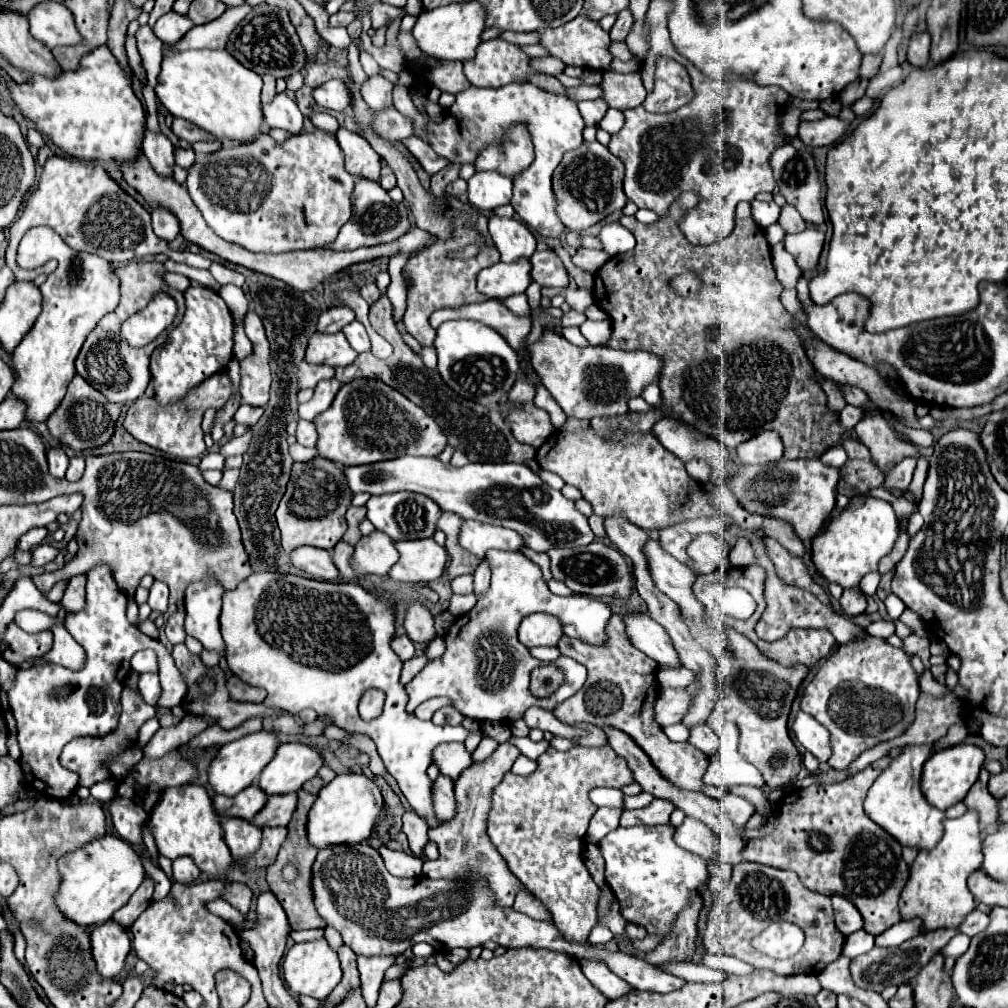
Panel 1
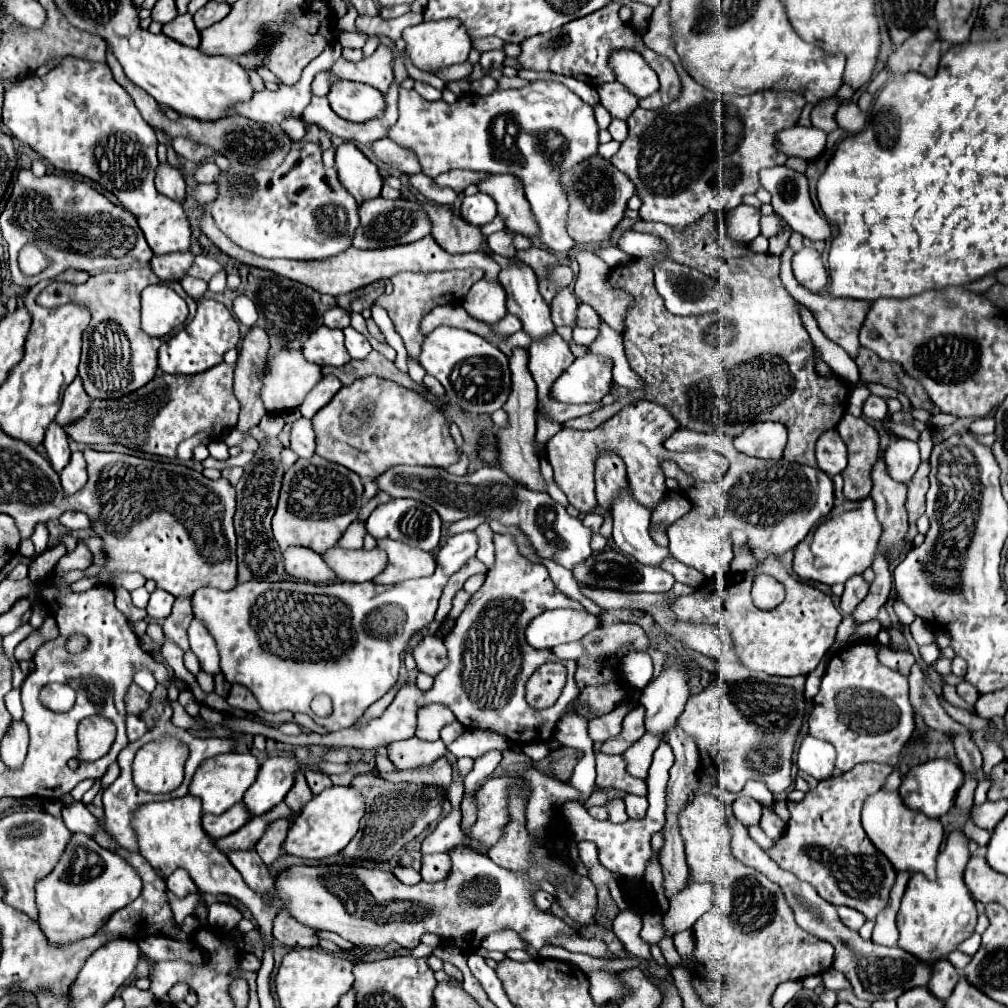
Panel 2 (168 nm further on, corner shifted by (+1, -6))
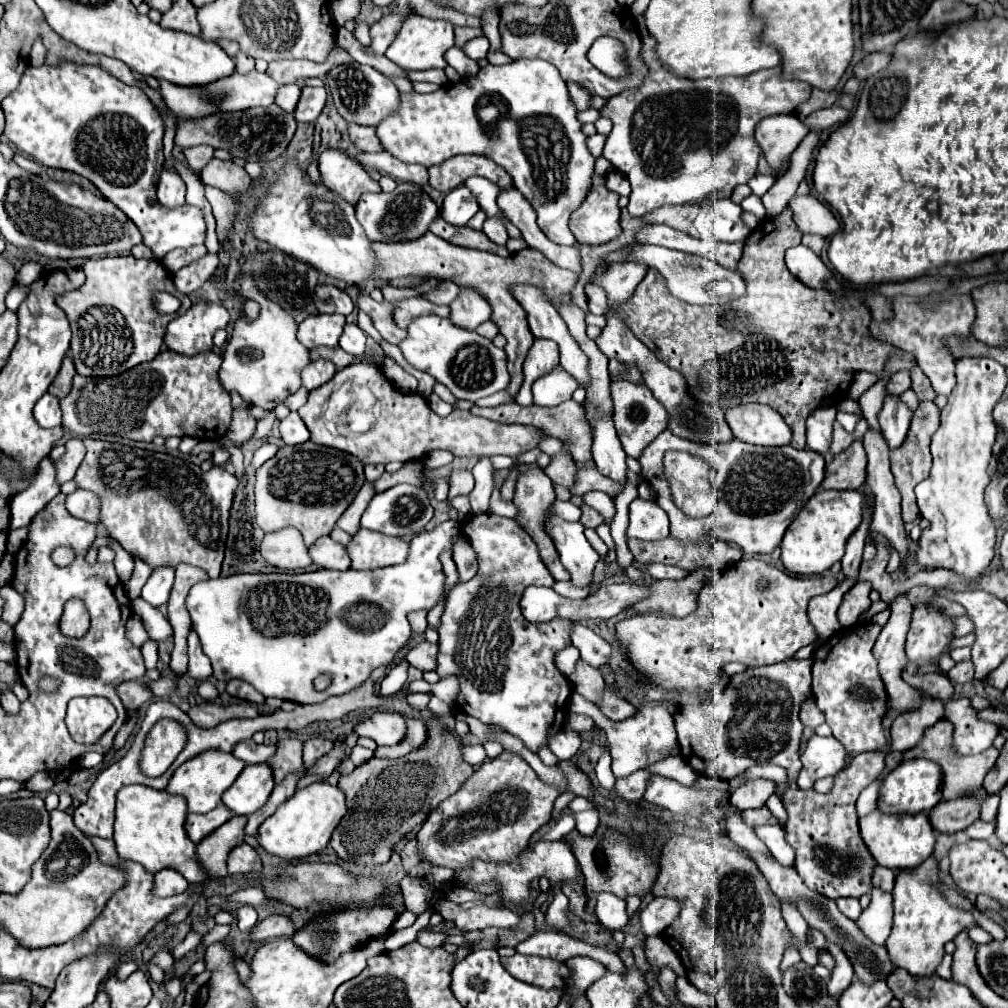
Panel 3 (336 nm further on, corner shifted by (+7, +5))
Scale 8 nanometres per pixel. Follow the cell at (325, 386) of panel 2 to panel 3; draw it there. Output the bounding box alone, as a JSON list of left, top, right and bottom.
[301,360,337,392]

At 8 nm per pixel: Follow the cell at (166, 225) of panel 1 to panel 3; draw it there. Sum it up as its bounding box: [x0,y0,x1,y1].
[1,60,205,258]

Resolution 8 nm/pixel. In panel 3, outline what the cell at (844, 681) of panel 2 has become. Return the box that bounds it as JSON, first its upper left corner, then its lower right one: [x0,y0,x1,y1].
[813,622,889,754]

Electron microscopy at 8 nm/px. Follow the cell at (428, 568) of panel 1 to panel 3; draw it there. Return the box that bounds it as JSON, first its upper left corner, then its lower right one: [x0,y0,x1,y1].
[347,528,409,570]

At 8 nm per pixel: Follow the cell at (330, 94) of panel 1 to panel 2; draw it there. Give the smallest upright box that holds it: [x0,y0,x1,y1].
[329,81,385,123]

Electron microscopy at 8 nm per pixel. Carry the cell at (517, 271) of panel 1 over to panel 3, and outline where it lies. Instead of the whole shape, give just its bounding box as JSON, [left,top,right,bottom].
[451,286,491,330]

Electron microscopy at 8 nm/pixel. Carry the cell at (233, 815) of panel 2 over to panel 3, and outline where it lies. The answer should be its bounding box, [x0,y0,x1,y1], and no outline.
[187,804,233,844]

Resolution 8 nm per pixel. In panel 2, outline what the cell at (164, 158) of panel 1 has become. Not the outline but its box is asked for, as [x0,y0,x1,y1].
[155,163,187,203]

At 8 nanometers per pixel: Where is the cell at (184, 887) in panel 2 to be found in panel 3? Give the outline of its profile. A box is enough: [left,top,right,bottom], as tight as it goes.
[153,868,189,898]

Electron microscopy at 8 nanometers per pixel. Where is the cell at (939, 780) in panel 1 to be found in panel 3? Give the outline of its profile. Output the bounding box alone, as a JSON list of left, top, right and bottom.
[877,758,943,814]

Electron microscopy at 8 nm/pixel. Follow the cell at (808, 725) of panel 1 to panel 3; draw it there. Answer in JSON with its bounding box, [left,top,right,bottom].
[797,734,847,790]

